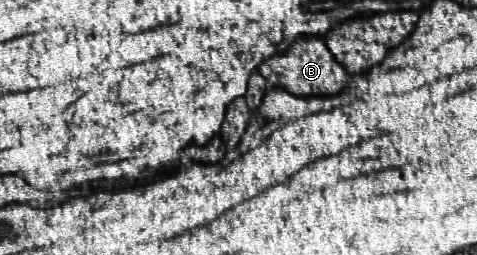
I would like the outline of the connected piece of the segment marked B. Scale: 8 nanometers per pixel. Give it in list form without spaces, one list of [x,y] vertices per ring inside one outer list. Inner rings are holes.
[[[307,38],[301,42],[295,42],[291,50],[283,56],[271,58],[261,66],[261,76],[265,78],[269,88],[283,88],[285,92],[299,96],[299,98],[311,98],[321,94],[339,94],[343,88],[343,82],[347,78],[345,68],[335,60],[333,52],[321,38]]]

